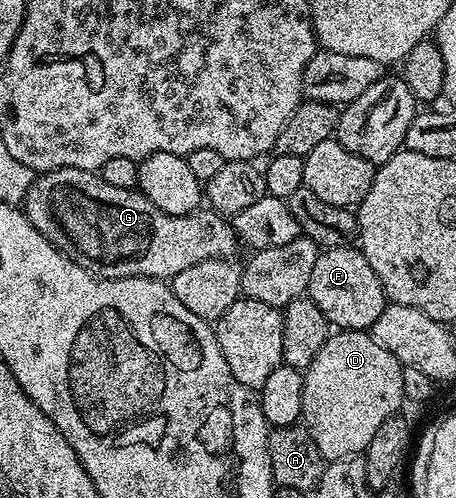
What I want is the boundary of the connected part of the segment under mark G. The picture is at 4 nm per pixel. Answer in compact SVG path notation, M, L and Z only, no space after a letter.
M60 168L54 172L40 173L27 190L23 201L25 217L67 258L74 260L102 280L146 276L156 280L172 281L175 274L195 266L199 262L232 257L239 248L239 237L232 223L219 212L198 210L186 216L172 216L155 206L139 190L123 190L103 182L97 172L78 168Z

